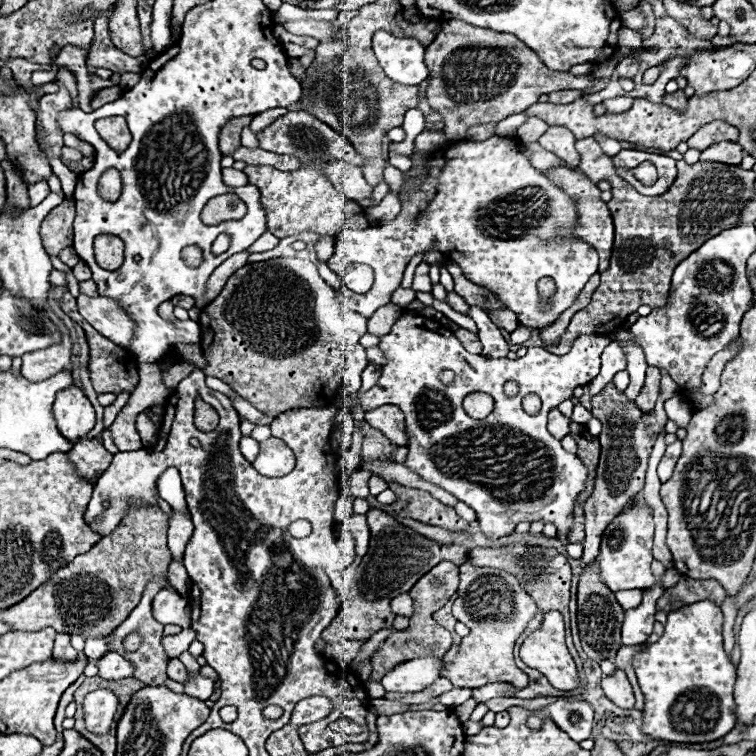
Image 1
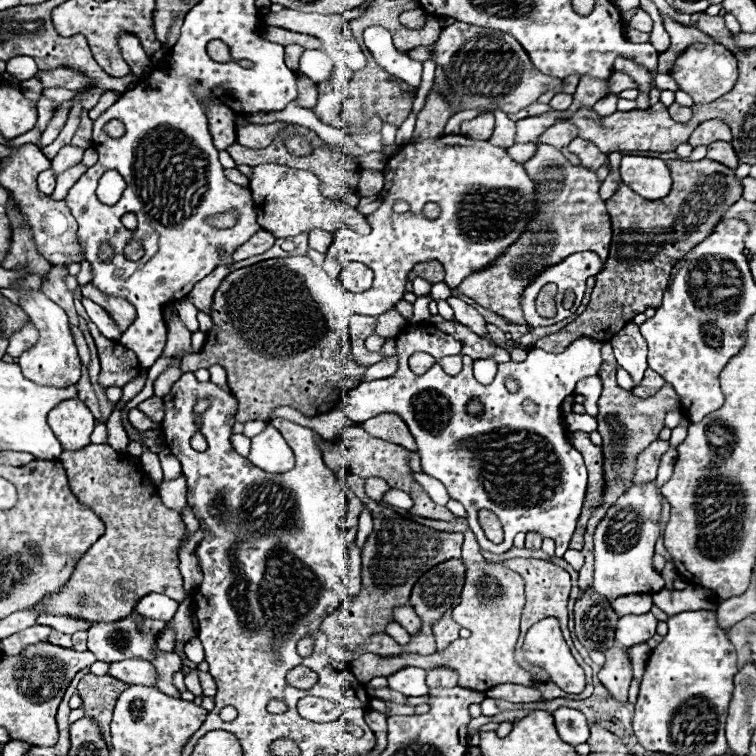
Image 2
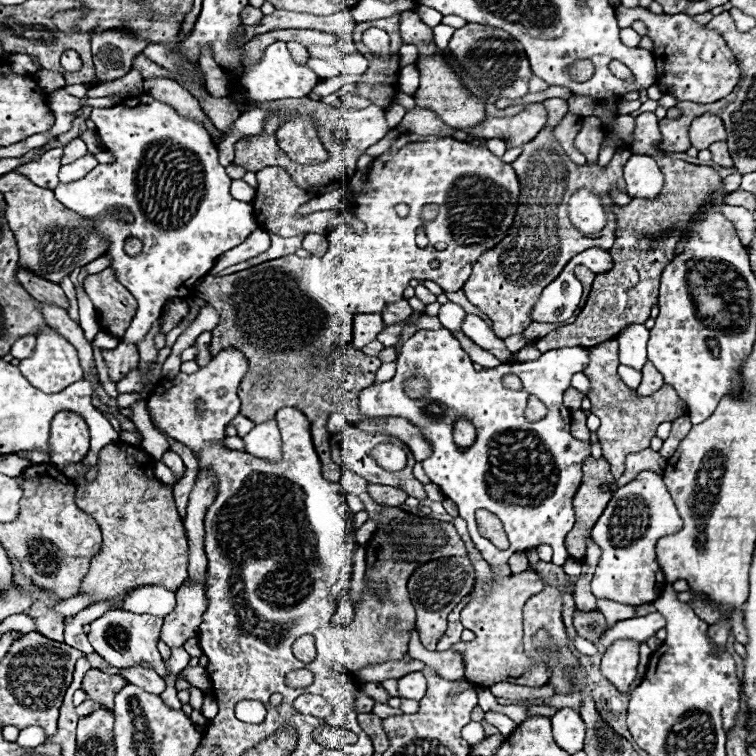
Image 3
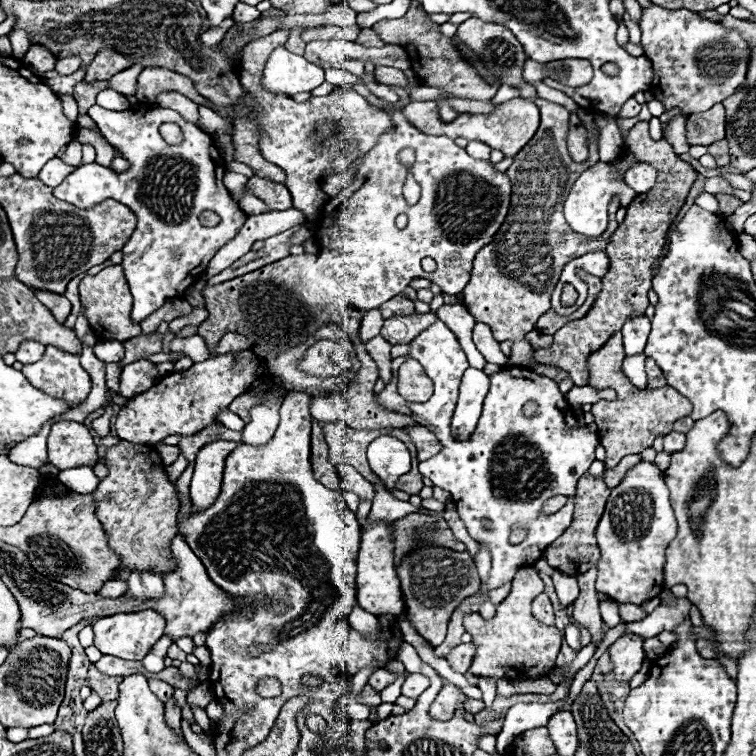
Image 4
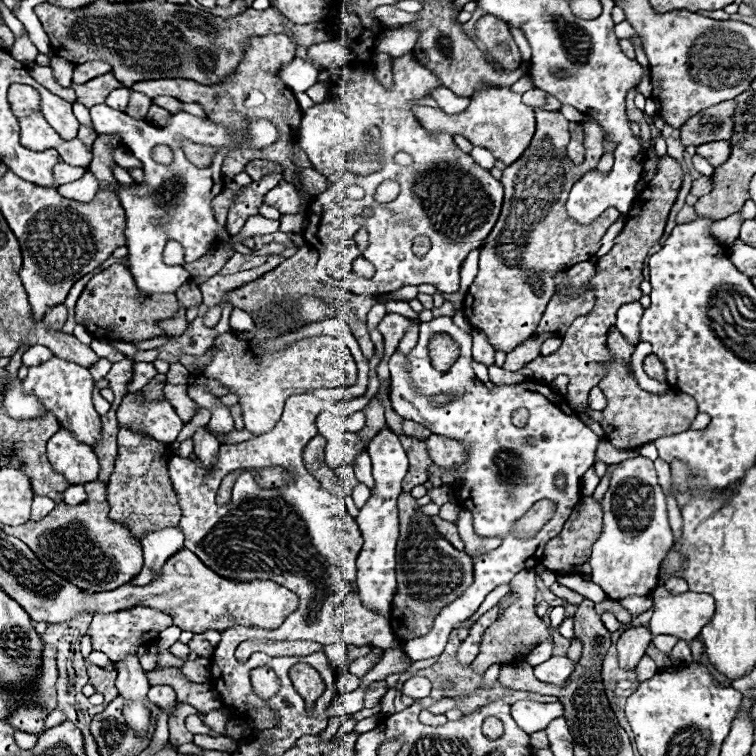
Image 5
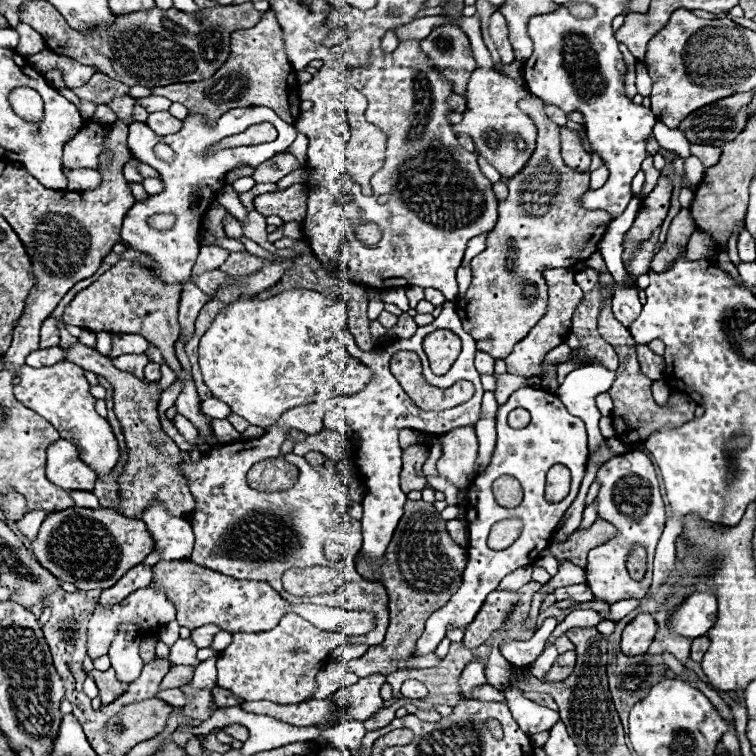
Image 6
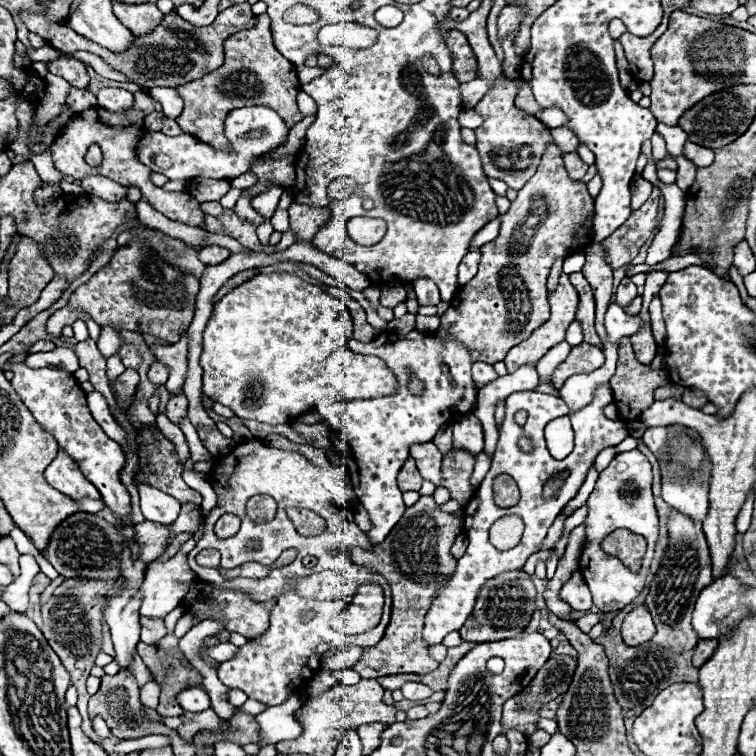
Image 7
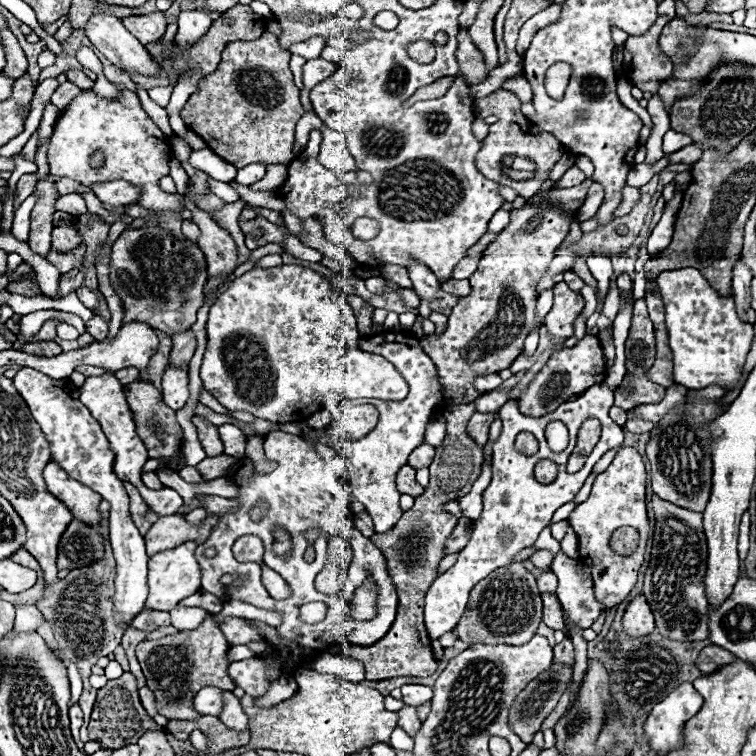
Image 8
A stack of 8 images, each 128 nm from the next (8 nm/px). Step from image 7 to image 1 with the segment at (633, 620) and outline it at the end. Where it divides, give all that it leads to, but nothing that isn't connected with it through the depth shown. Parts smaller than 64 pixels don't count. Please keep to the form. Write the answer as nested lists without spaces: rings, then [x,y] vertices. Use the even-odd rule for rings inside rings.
[[[616,668],[612,674],[602,678],[602,690],[606,692],[606,696],[620,708],[634,708],[634,692],[632,686],[626,678],[626,674]]]

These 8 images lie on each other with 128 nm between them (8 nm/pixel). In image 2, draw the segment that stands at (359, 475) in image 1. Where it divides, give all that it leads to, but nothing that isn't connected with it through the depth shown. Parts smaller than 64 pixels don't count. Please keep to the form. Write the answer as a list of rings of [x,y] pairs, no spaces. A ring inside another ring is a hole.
[[[350,474],[346,478],[348,488],[358,496],[368,510],[372,510],[374,518],[374,530],[368,536],[364,548],[362,548],[362,590],[360,594],[346,606],[338,608],[334,616],[328,616],[320,630],[330,636],[332,626],[336,630],[342,630],[342,644],[348,650],[358,650],[370,634],[384,632],[390,622],[394,622],[394,608],[398,606],[410,606],[410,590],[416,584],[416,580],[430,570],[430,566],[436,566],[444,560],[460,558],[462,556],[462,532],[440,532],[422,524],[416,524],[398,512],[384,508],[370,500],[364,492],[364,478]]]

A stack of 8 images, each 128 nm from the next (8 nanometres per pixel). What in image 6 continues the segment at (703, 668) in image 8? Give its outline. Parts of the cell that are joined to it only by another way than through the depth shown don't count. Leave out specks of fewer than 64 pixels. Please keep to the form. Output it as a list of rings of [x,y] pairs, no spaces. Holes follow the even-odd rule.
[[[708,636],[694,638],[694,642],[692,642],[692,650],[690,650],[690,658],[692,658],[694,662],[702,662],[702,656],[704,656],[704,652],[708,650],[708,646],[710,646]]]

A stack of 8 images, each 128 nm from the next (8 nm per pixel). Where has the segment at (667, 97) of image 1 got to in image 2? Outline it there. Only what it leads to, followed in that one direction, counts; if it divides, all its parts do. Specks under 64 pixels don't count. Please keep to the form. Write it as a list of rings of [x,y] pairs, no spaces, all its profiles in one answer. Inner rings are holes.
[[[673,103],[668,107],[670,117],[678,123],[686,123],[693,115],[690,107],[684,107],[677,103]]]

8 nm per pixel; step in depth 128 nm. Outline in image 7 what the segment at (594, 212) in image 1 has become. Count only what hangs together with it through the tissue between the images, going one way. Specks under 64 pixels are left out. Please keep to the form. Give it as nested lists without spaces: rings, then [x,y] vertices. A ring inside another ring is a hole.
[[[522,82],[518,94],[516,94],[516,106],[522,108],[526,114],[530,116],[536,116],[542,108],[536,104],[534,96],[532,96],[532,90],[530,90],[530,84],[528,82]],[[550,144],[536,174],[518,190],[518,198],[512,202],[510,210],[498,216],[502,222],[500,234],[480,248],[482,260],[478,274],[456,292],[456,298],[450,302],[452,310],[446,310],[436,330],[438,338],[462,342],[470,350],[472,362],[502,362],[510,348],[526,340],[550,318],[546,294],[550,268],[558,256],[584,250],[578,246],[570,248],[570,244],[576,232],[586,232],[590,228],[592,236],[592,214],[594,200],[586,184],[568,178],[560,148]]]

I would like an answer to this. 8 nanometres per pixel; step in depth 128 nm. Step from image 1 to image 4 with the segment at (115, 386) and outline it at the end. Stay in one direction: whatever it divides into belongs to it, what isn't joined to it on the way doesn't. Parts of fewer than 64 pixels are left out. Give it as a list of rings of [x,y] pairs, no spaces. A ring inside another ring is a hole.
[[[154,332],[154,334],[148,334],[148,336],[136,336],[132,340],[126,340],[124,342],[126,356],[120,360],[120,364],[126,366],[126,364],[132,364],[132,362],[140,360],[144,354],[156,354],[156,352],[160,352],[162,338],[164,338],[164,334]]]

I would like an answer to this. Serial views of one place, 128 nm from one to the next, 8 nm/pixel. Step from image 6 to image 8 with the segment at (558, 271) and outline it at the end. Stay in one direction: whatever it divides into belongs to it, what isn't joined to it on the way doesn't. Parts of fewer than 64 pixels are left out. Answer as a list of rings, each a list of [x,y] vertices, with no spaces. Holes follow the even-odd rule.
[[[554,296],[554,306],[548,312],[546,328],[554,338],[570,338],[574,334],[574,320],[584,310],[582,296]]]

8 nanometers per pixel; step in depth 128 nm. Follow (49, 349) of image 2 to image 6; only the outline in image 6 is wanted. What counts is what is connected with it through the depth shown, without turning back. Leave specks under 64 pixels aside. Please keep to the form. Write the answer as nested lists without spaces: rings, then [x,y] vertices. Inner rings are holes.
[[[58,362],[54,366],[42,368],[30,368],[22,364],[20,370],[16,370],[16,376],[20,378],[20,384],[14,386],[18,402],[46,418],[60,432],[60,438],[74,442],[74,446],[78,446],[78,454],[82,454],[82,462],[86,462],[98,478],[104,478],[104,474],[116,466],[120,448],[110,424],[94,410],[96,398],[90,394],[90,384],[86,382],[82,368],[72,362]]]

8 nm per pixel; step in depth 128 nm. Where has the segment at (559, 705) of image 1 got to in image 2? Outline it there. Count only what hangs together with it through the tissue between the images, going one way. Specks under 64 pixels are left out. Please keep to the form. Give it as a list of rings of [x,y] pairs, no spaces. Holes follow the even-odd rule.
[[[558,708],[552,716],[560,738],[570,746],[578,746],[588,740],[588,722],[582,712],[572,708]]]

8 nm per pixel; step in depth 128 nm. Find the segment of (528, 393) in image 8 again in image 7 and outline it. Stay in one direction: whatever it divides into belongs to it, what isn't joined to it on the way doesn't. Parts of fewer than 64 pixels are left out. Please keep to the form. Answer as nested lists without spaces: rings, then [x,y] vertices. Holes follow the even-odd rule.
[[[578,344],[572,348],[572,352],[568,354],[568,358],[556,366],[556,370],[552,372],[550,380],[552,386],[556,390],[560,390],[564,386],[564,382],[574,376],[574,374],[590,374],[594,370],[598,370],[598,366],[604,364],[604,354],[598,346],[592,344]]]

